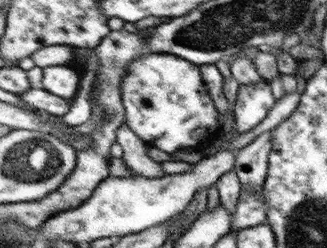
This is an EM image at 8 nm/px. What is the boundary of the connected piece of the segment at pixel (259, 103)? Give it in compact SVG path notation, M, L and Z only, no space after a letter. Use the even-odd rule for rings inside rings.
M264 78L254 85L240 85L236 96L234 128L240 135L256 128L277 101L272 95L270 81Z

